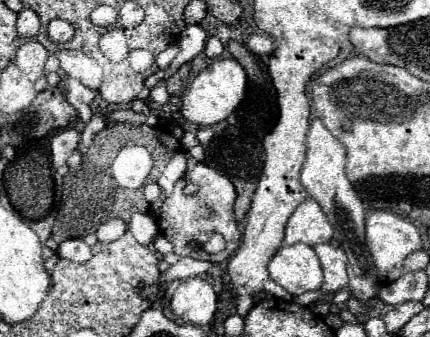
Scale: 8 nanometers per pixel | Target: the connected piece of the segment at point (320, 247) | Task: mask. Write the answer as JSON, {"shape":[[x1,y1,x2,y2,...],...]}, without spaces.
{"shape":[[316,244,312,246,318,260,320,260,320,266,322,266,322,286,314,292,304,292,302,296,296,298,296,302,304,304,304,306,310,306,314,302,318,302,322,296,326,294,334,294,342,288,346,288,348,284,348,278,346,278,346,254,342,248,334,246,334,244]]}

